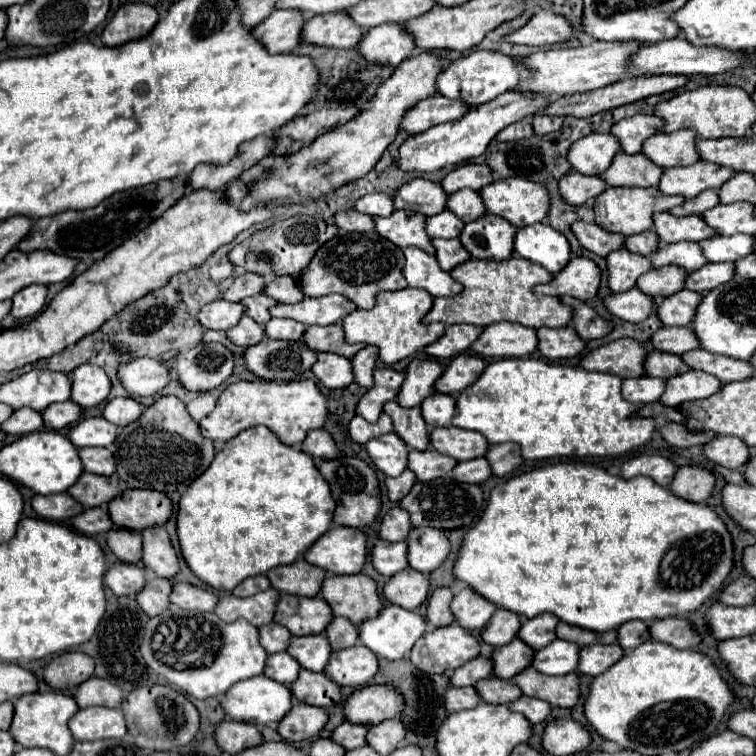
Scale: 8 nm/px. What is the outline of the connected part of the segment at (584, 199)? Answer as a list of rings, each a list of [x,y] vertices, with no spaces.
[[[567,172],[561,182],[559,182],[559,190],[565,196],[565,200],[569,204],[587,204],[593,198],[597,198],[603,190],[607,188],[607,184],[603,182],[603,178],[593,178],[593,176],[583,176],[577,172]]]

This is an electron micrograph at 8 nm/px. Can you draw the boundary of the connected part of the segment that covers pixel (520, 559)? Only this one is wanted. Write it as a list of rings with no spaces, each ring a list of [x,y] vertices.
[[[565,461],[515,476],[509,482],[495,486],[483,518],[465,534],[453,572],[457,580],[467,582],[475,592],[485,596],[499,608],[517,612],[525,618],[533,618],[543,612],[553,612],[561,618],[561,622],[575,624],[593,632],[609,632],[629,620],[661,620],[667,616],[687,616],[699,610],[707,600],[711,600],[715,594],[721,592],[723,582],[727,580],[731,568],[733,568],[733,538],[725,522],[707,504],[687,502],[645,476],[625,480],[590,463]]]

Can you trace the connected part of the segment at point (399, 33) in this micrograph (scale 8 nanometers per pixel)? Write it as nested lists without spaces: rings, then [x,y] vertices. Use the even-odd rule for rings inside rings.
[[[385,24],[369,28],[363,34],[361,42],[357,44],[357,52],[367,62],[383,66],[397,66],[411,54],[413,48],[415,42],[409,34],[405,34],[401,24]]]

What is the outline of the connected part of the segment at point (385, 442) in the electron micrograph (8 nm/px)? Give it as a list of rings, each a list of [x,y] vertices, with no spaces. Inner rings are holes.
[[[397,432],[383,434],[379,438],[373,438],[365,444],[373,464],[385,474],[385,476],[397,476],[403,474],[407,468],[407,444],[397,436]]]

